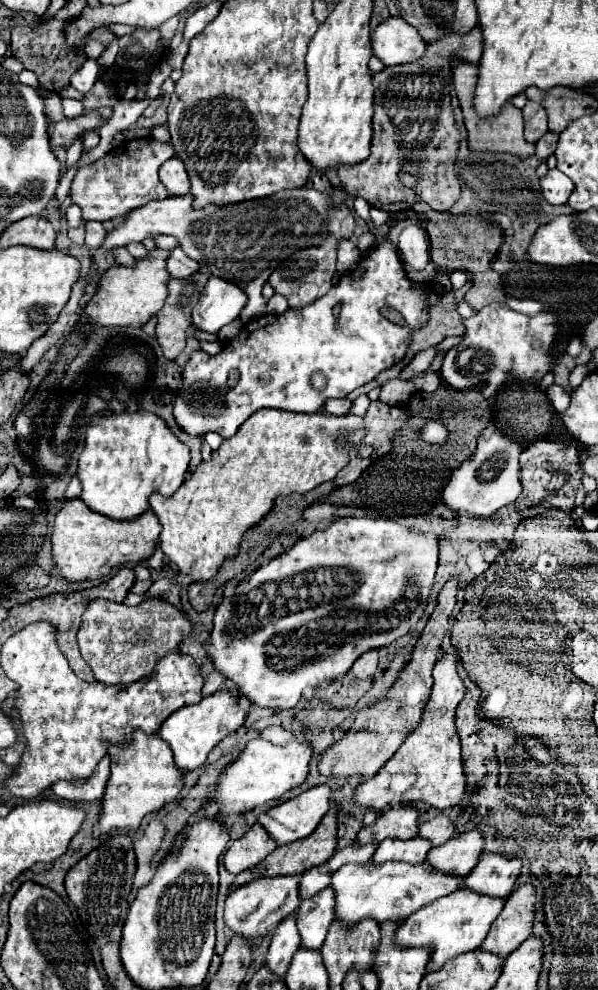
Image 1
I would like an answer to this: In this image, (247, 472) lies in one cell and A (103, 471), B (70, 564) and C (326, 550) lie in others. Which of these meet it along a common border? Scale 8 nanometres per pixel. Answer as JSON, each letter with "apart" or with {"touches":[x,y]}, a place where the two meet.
{"A":{"touches":[166,495]},"B":{"touches":[159,522]},"C":"apart"}

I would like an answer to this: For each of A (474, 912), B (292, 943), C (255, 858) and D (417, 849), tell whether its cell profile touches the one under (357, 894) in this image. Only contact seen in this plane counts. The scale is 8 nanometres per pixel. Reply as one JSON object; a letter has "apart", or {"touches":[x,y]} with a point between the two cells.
{"A":{"touches":[428,905]},"B":"apart","C":"apart","D":{"touches":[396,861]}}

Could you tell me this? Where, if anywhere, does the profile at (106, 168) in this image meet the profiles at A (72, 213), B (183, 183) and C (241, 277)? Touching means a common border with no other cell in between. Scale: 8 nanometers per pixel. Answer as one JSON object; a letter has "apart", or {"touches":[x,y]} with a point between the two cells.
{"A":{"touches":[80,208]},"B":{"touches":[158,175]},"C":{"touches":[145,204]}}

